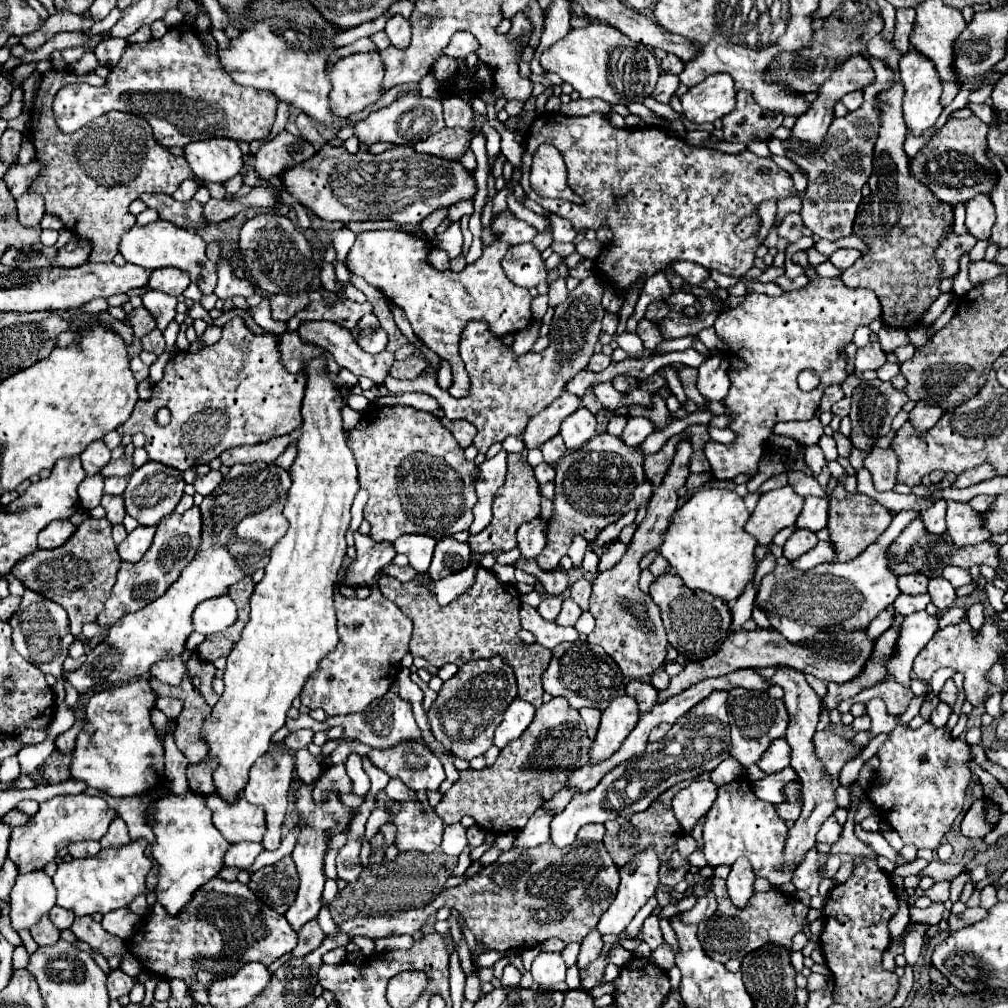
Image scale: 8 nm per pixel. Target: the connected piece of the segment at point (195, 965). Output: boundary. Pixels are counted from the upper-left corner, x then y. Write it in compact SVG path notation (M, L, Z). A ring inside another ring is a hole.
M213 877L205 887L197 889L197 895L193 895L181 915L171 917L155 903L139 933L127 941L131 955L143 963L145 971L163 979L183 979L189 987L195 983L209 987L213 979L225 979L249 961L271 965L281 955L293 951L295 945L297 933L283 915L261 903L249 891L249 885L221 877ZM143 945L149 947L149 953L141 951Z

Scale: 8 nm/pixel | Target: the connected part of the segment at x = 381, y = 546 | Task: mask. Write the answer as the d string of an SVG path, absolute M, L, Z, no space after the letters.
M355 533L355 549L357 557L349 565L345 573L345 583L349 587L367 585L373 581L377 571L381 571L385 565L389 565L395 557L395 549L389 543L375 543L367 535Z

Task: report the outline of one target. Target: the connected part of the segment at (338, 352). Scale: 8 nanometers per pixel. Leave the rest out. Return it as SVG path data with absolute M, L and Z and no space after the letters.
M303 321L303 323L299 325L297 333L299 333L301 339L305 339L307 343L319 345L319 347L323 347L325 351L329 351L329 353L333 355L333 359L335 359L341 367L349 369L349 371L355 373L357 377L359 377L359 375L365 375L365 377L373 379L375 385L381 385L381 383L383 383L383 379L387 377L389 367L391 367L391 363L393 363L393 359L395 359L393 353L389 353L389 351L383 351L383 353L377 353L377 355L365 353L361 347L357 347L357 343L355 343L351 331L345 329L345 327L339 327L337 323L329 323L329 321Z

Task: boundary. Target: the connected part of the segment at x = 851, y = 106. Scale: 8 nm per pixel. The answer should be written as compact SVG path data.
M853 91L853 93L847 93L841 101L843 101L843 105L845 105L849 111L855 111L855 109L859 109L859 105L863 103L863 91Z

